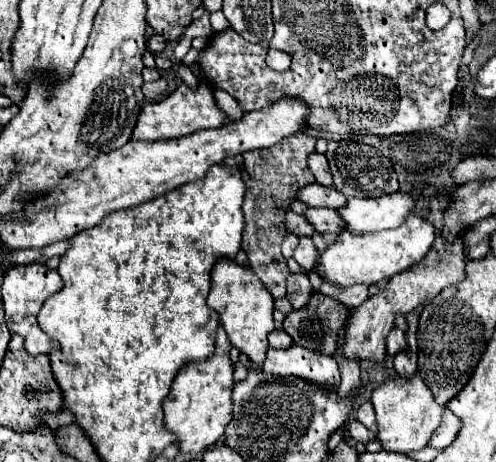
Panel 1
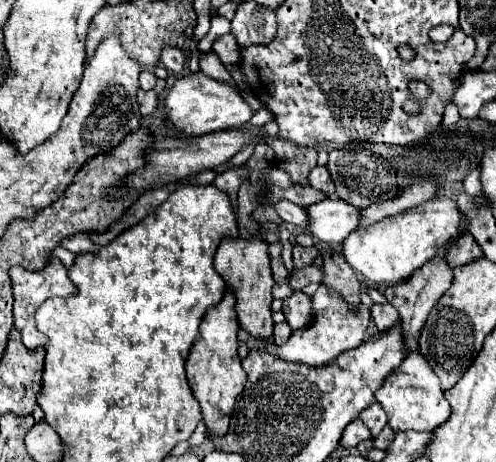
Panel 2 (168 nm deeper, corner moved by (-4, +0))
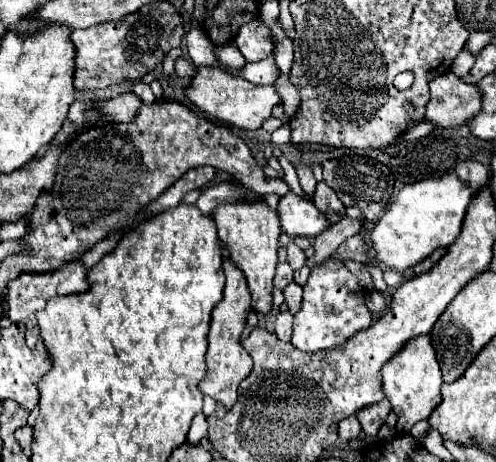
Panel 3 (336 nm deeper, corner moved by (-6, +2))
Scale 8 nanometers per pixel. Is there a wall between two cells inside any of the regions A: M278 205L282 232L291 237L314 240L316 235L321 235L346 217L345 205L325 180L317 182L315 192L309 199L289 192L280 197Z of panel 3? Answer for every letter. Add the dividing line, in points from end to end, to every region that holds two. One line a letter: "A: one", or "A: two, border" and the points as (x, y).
A: two, border (310, 198), (322, 211), (333, 224)

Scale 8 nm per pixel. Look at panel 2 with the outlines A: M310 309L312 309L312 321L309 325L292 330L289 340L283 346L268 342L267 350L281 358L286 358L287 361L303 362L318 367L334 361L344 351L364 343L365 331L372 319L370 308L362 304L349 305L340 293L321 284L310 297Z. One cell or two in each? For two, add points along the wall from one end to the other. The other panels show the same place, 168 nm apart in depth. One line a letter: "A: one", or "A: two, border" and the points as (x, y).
A: one

